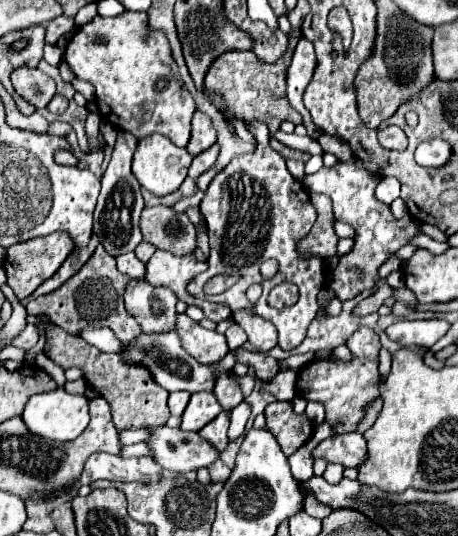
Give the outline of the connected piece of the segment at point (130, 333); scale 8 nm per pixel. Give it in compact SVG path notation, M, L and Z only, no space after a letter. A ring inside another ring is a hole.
M98 244L90 260L58 290L30 300L28 314L48 314L54 324L62 326L70 334L78 334L78 330L82 330L82 326L88 326L88 324L108 326L118 340L128 342L130 338L136 338L138 334L142 334L142 328L122 306L122 290L126 286L126 280L128 278L120 274L116 268L116 258L110 256L102 244Z

